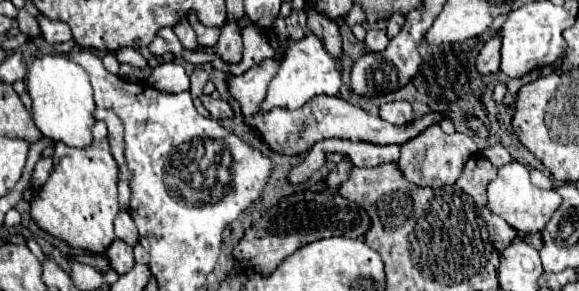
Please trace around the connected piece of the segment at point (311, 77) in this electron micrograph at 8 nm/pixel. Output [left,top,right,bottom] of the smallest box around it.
[264,32,342,110]

